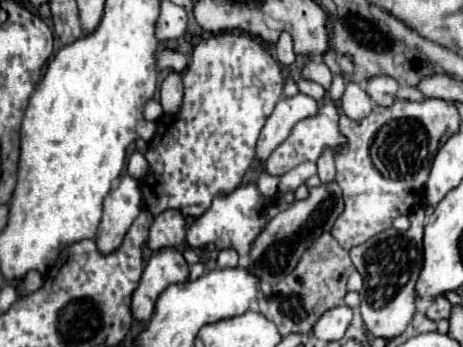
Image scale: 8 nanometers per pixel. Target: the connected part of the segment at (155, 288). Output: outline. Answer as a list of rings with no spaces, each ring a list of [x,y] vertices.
[[[177,249],[157,251],[145,265],[141,281],[131,297],[131,313],[139,321],[147,321],[153,315],[157,297],[173,283],[185,283],[189,279],[189,267]]]

